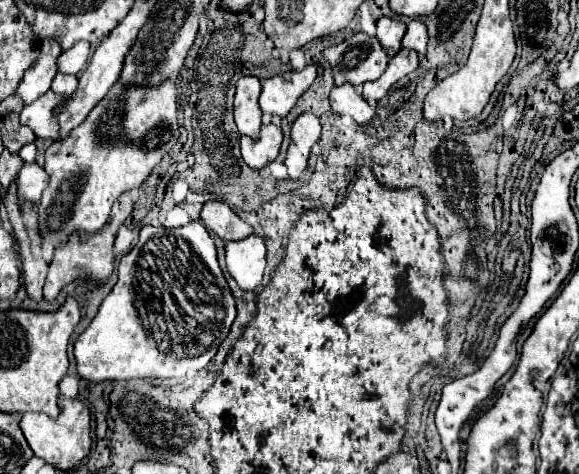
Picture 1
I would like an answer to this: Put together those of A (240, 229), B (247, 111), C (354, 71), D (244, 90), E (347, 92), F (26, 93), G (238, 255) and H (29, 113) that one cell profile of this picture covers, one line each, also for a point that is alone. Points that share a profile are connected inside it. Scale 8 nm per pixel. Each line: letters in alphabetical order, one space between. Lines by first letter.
A
B D
C
E
F
G
H

